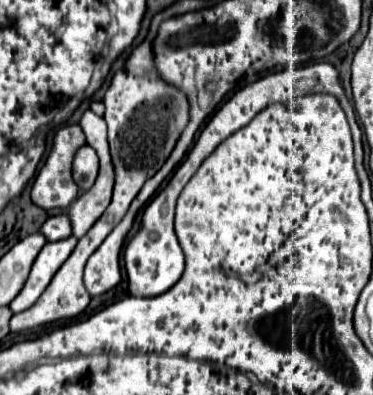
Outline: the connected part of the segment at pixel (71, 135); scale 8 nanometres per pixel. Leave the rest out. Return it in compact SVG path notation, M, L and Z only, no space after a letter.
M66 125L56 133L54 147L52 147L44 167L40 169L40 173L34 181L34 187L32 187L32 201L38 207L42 207L42 209L54 209L54 207L66 209L76 199L78 187L72 179L72 159L74 159L78 147L84 147L84 145L86 145L86 137L84 137L80 125Z

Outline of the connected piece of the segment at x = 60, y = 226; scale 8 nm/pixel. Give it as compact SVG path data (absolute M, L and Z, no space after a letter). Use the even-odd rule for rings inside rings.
M66 213L56 215L56 217L50 217L50 219L42 225L42 233L46 235L48 241L62 241L62 239L70 237L70 235L72 235L70 217L68 217Z

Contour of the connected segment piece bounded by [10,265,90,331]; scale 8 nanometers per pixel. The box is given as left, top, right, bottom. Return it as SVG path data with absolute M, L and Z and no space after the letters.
M62 265L58 269L58 273L52 277L50 285L46 287L46 291L40 295L40 299L36 301L36 305L32 305L30 309L16 313L10 319L10 331L22 331L22 329L32 329L38 325L46 325L52 323L56 319L68 319L68 317L76 317L80 315L88 303L90 303L90 293L84 287L82 281L82 273L84 273L84 265Z

